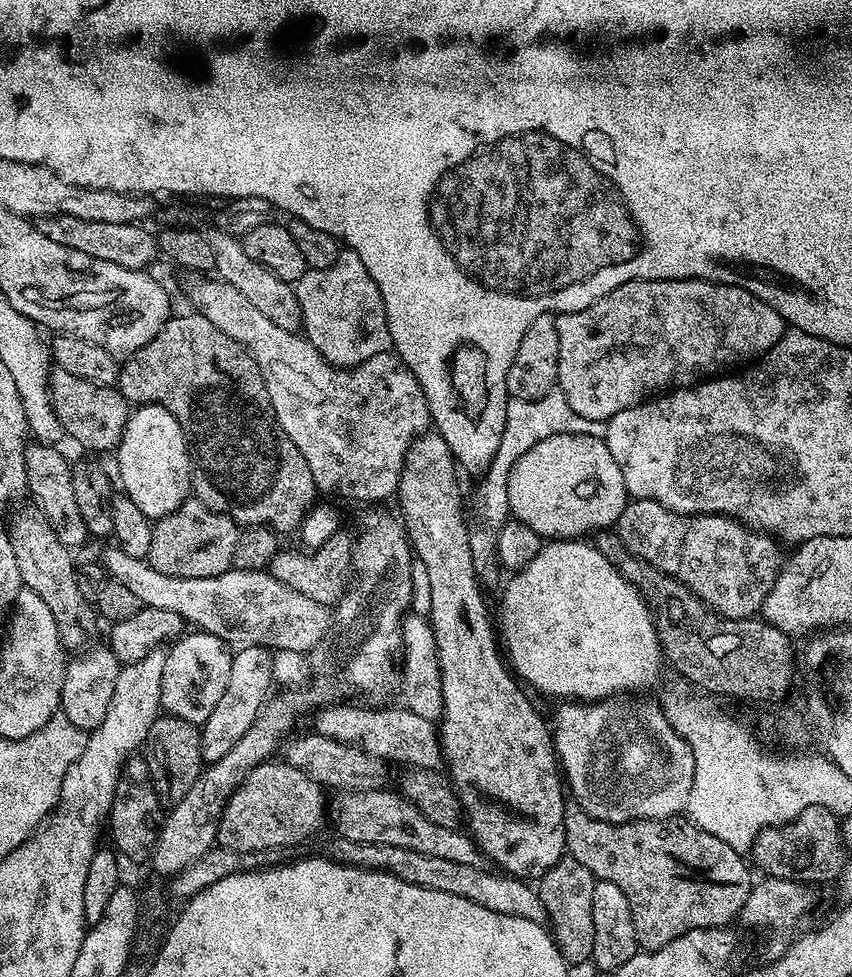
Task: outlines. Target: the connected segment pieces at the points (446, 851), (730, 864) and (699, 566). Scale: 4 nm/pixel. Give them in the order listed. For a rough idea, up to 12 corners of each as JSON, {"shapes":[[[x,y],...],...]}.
{"shapes":[[[344,790],[335,835],[476,864],[469,835],[430,822],[399,791]],[[564,809],[564,847],[614,882],[646,952],[739,917],[745,857],[679,819]],[[629,499],[629,552],[725,620],[755,617],[781,545],[731,516]]]}

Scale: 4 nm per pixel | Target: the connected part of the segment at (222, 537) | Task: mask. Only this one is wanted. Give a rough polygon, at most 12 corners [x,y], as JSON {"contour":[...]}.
{"contour":[[189,498],[155,521],[146,557],[178,578],[232,567],[240,528]]}

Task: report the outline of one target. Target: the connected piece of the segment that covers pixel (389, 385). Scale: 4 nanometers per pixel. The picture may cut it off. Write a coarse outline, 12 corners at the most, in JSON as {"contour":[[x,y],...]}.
{"contour":[[225,280],[193,309],[262,370],[317,489],[395,497],[430,428],[395,351],[334,368]]}

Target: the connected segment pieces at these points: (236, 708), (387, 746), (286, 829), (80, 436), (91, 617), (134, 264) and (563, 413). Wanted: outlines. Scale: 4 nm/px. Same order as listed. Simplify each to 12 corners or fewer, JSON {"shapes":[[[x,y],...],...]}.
{"shapes":[[[241,647],[200,728],[205,761],[250,730],[274,688],[272,652]],[[334,702],[315,735],[409,769],[441,767],[433,721]],[[283,762],[234,790],[216,844],[287,850],[326,820],[325,789]],[[51,369],[53,413],[68,440],[120,447],[130,405],[115,387]],[[39,513],[8,529],[21,585],[83,653],[98,616],[71,551]],[[46,216],[50,242],[114,266],[158,260],[156,236],[139,223]],[[566,394],[509,399],[498,454],[479,477],[477,522],[510,518],[508,475],[554,434],[603,437],[574,414]]]}

